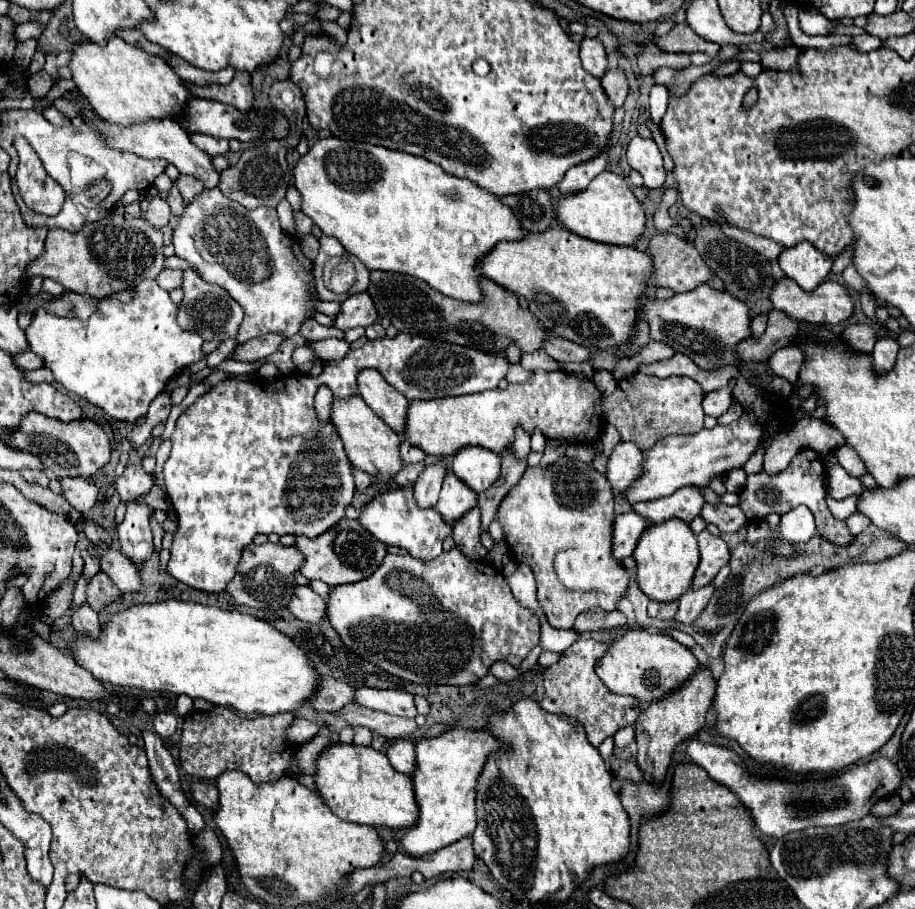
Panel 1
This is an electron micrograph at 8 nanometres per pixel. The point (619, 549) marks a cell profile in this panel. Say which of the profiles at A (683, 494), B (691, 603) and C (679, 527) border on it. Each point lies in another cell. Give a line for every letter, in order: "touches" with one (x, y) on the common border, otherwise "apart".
A: touches (643, 515)
B: apart
C: touches (639, 540)

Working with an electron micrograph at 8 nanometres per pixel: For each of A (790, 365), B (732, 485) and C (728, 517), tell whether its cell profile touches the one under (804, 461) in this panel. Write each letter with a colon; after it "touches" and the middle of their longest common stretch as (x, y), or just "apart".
A: apart
B: touches (744, 483)
C: touches (743, 512)

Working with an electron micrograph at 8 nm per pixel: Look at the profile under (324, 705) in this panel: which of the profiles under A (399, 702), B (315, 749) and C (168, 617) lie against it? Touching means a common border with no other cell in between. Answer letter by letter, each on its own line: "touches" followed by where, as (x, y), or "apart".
A: touches (354, 695)
B: apart
C: touches (316, 691)

